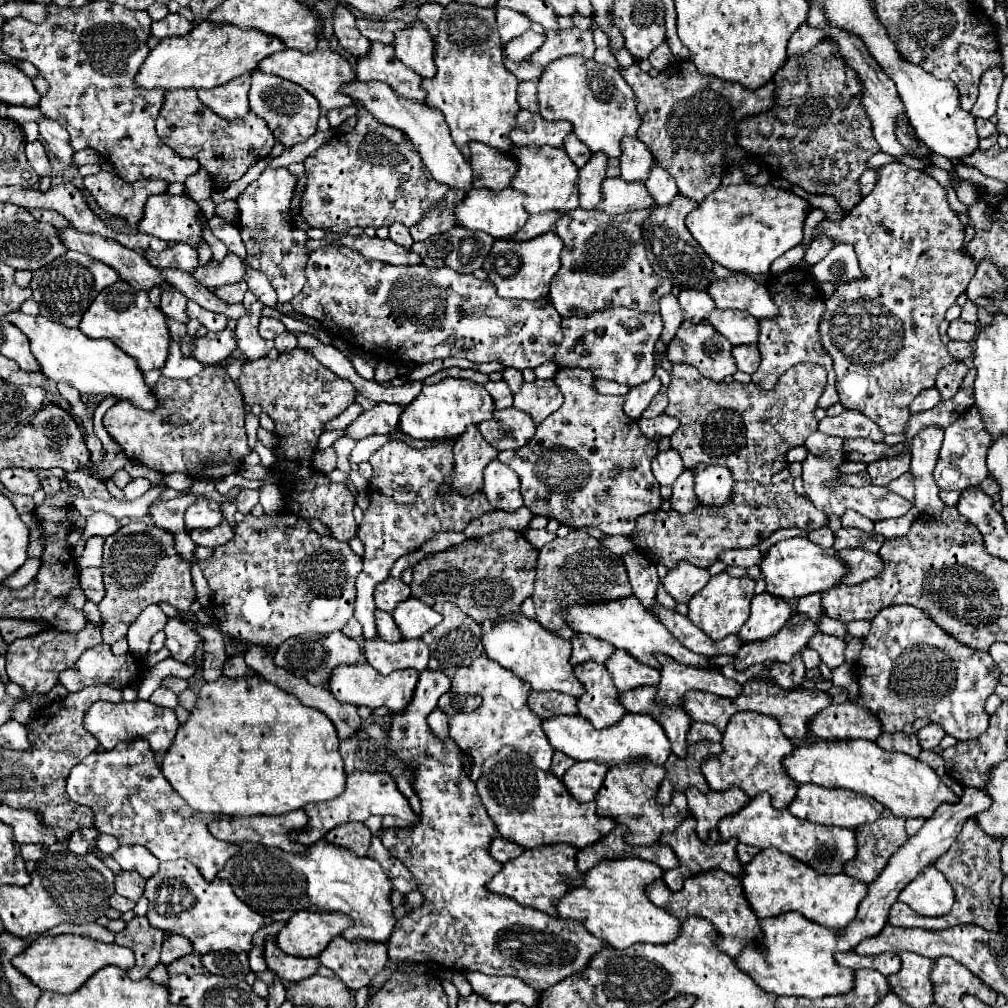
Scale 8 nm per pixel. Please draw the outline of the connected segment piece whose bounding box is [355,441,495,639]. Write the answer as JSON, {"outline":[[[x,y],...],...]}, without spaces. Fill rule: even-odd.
{"outline":[[[389,441],[377,449],[371,459],[373,477],[369,479],[369,507],[359,525],[359,539],[365,545],[363,571],[357,577],[355,619],[363,625],[363,637],[377,637],[373,621],[373,591],[389,577],[393,563],[417,551],[425,541],[441,531],[463,531],[467,523],[479,519],[483,513],[495,511],[483,493],[463,497],[455,491],[439,495],[445,479],[453,471],[453,447],[449,443],[415,449],[403,441]]]}

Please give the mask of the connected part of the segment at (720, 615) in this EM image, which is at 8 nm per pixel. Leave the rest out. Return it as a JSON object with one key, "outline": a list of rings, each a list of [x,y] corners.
{"outline":[[[727,571],[715,575],[709,579],[709,583],[697,593],[691,597],[691,601],[687,603],[689,605],[689,613],[687,617],[691,619],[693,625],[697,625],[699,629],[703,629],[713,641],[719,641],[727,635],[733,635],[737,633],[743,623],[747,621],[749,617],[749,603],[755,595],[755,581],[749,579],[749,577],[731,577]]]}

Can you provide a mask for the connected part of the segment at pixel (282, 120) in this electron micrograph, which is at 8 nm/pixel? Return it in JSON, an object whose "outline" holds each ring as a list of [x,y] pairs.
{"outline":[[[259,71],[251,73],[251,91],[249,91],[249,101],[251,101],[251,111],[259,117],[263,117],[273,129],[275,139],[285,143],[285,147],[291,147],[295,143],[307,141],[311,135],[317,131],[317,119],[319,119],[319,105],[317,99],[311,97],[311,93],[305,93],[305,89],[293,85],[291,81],[279,79],[275,75],[265,75]]]}

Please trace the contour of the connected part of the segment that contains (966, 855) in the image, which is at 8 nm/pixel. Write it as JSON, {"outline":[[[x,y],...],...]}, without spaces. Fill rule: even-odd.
{"outline":[[[969,819],[963,825],[963,831],[959,833],[959,837],[951,845],[951,849],[935,861],[935,867],[945,877],[949,877],[949,883],[953,885],[953,891],[955,891],[955,905],[953,905],[951,913],[947,913],[945,917],[921,917],[917,913],[913,913],[913,909],[909,909],[907,905],[897,901],[891,907],[889,923],[895,927],[921,927],[921,929],[949,929],[959,923],[973,923],[973,925],[979,925],[991,933],[1003,933],[1001,921],[999,921],[1001,881],[1003,881],[1003,873],[999,867],[1001,847],[1003,847],[1003,839],[989,837],[987,833],[983,833],[979,829],[975,819]]]}

